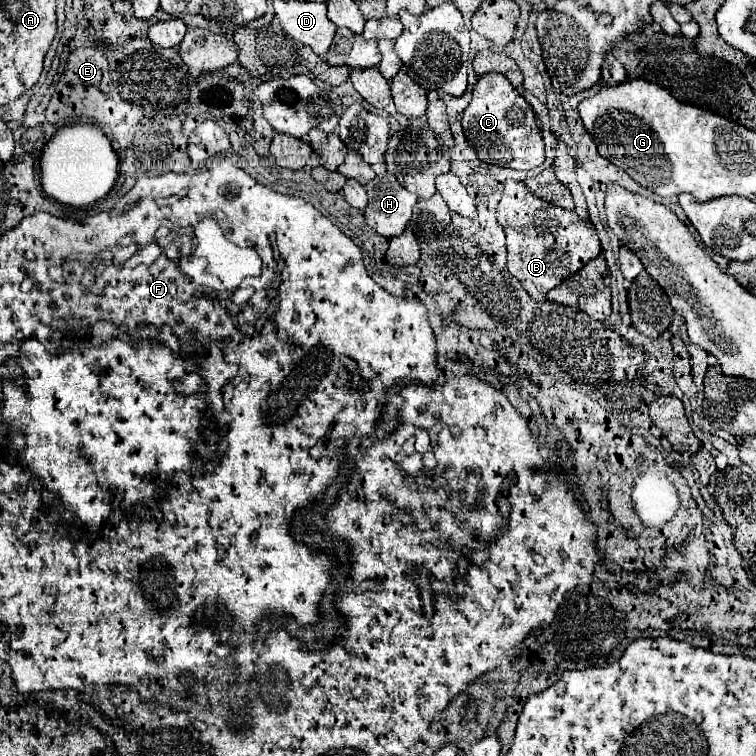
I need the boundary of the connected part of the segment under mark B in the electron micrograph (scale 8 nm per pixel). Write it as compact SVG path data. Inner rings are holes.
M539 176L523 182L507 180L495 216L507 236L509 272L537 302L543 302L549 290L557 288L567 276L573 276L583 264L601 252L601 244L591 222L583 222L573 208L551 204L551 200L543 200L543 196L539 196Z

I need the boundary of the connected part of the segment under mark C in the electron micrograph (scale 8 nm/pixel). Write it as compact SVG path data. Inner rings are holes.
M487 74L477 80L473 88L473 100L465 108L461 122L463 122L465 138L475 148L479 160L495 166L499 166L499 160L497 162L493 160L499 158L499 146L515 146L515 142L519 142L519 132L535 132L535 140L537 142L541 140L539 136L541 130L537 126L533 108L521 94L517 94L515 86L505 76L499 74ZM505 140L509 140L509 144L505 144Z

